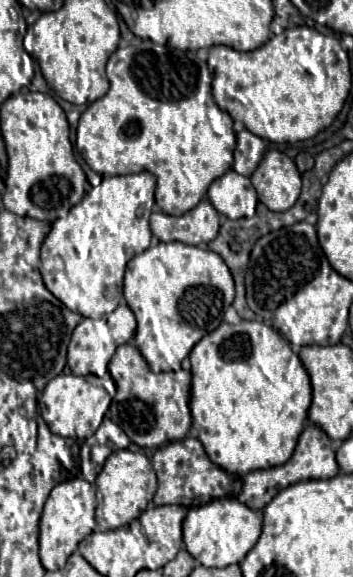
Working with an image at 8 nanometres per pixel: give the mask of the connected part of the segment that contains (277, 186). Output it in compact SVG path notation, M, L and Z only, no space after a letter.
M267 151L251 183L257 189L257 197L271 211L287 211L295 205L301 193L301 175L295 163L281 151Z

